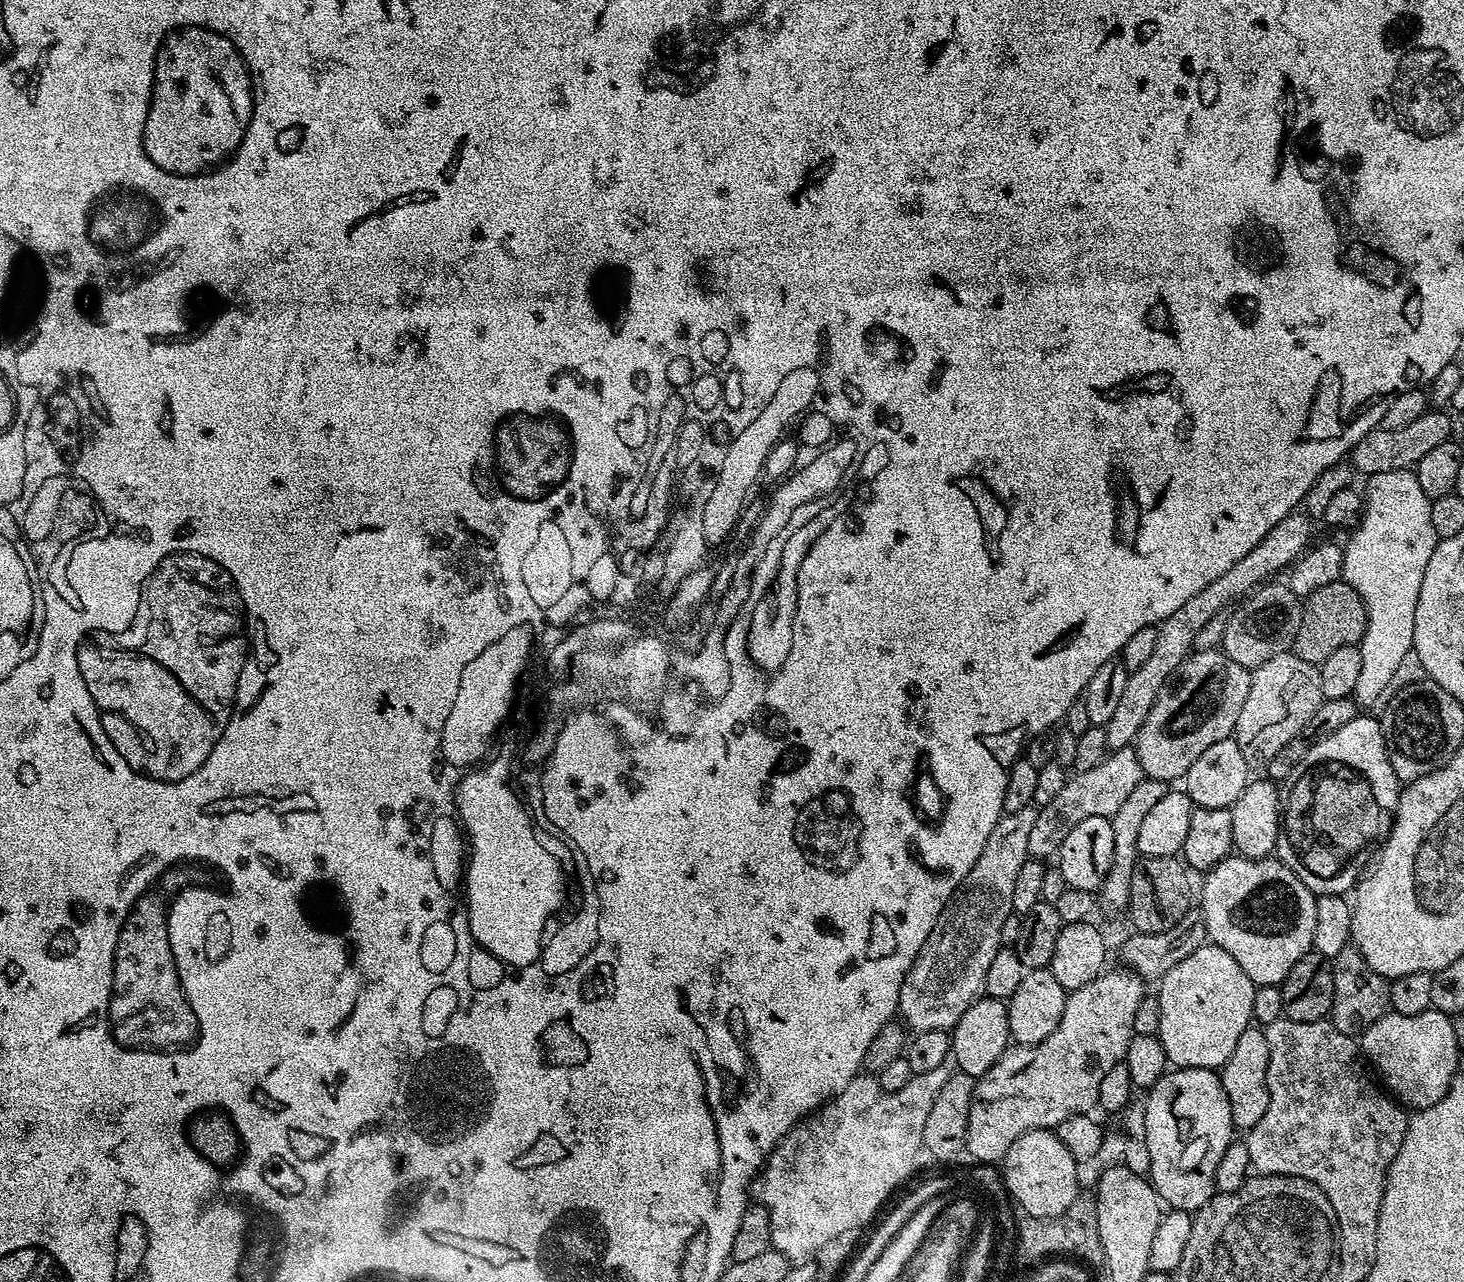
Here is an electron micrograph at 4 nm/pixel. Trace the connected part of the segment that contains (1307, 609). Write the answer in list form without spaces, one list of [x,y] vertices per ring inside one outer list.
[[[1343,578],[1330,582],[1330,586],[1322,586],[1322,590],[1314,590],[1302,604],[1302,622],[1298,626],[1298,634],[1292,643],[1291,651],[1304,662],[1320,665],[1334,654],[1334,650],[1342,650],[1342,646],[1359,645],[1364,637],[1368,615],[1364,612],[1364,603]]]

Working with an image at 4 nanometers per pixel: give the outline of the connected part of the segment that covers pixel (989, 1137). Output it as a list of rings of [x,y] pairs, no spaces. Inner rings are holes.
[[[1105,970],[1086,986],[1067,993],[1064,1013],[1050,1038],[1037,1044],[1013,1043],[1005,1048],[994,1066],[990,1066],[990,1070],[976,1080],[966,1141],[967,1155],[972,1155],[973,1161],[1003,1161],[1012,1143],[1022,1134],[1035,1128],[1054,1130],[1066,1122],[1066,1118],[1091,1113],[1097,1107],[1098,1086],[1102,1086],[1102,1078],[1123,1061],[1134,1035],[1134,1013],[1138,1010],[1138,1002],[1142,1002],[1146,995],[1145,981],[1131,971],[1123,971]]]

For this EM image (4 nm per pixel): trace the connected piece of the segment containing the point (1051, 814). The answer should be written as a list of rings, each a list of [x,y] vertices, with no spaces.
[[[1132,746],[1109,751],[1104,760],[1094,766],[1094,770],[1069,775],[1066,786],[1062,786],[1061,792],[1054,797],[1054,802],[1043,805],[1036,813],[1034,826],[1030,830],[1029,857],[1055,857],[1062,846],[1062,838],[1066,838],[1066,834],[1070,834],[1070,830],[1074,830],[1082,818],[1111,818],[1142,779],[1145,779],[1145,774],[1139,766],[1136,749]]]

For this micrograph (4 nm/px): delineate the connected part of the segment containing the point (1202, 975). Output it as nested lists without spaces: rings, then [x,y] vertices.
[[[1205,942],[1201,948],[1194,950],[1194,954],[1190,954],[1190,958],[1182,958],[1182,962],[1174,966],[1174,970],[1167,972],[1164,979],[1159,981],[1158,988],[1162,1010],[1158,1035],[1168,1055],[1169,1065],[1176,1068],[1223,1068],[1230,1054],[1234,1054],[1234,1045],[1242,1035],[1242,1030],[1253,1023],[1252,1011],[1257,985],[1252,983],[1246,970],[1242,970],[1242,966],[1238,966],[1238,962],[1234,962],[1234,958],[1226,954],[1226,950]]]

